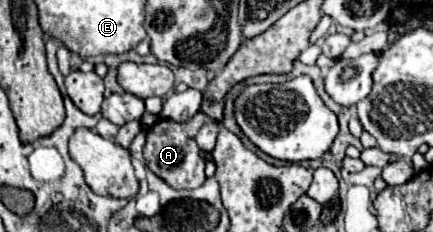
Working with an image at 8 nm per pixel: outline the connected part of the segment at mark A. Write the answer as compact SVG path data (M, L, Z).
M200 111L190 121L172 123L170 119L158 119L148 129L146 145L144 145L146 167L174 189L194 189L206 181L206 175L204 175L206 161L200 153L200 147L194 141L198 129L204 125L204 119L206 119L206 115Z

